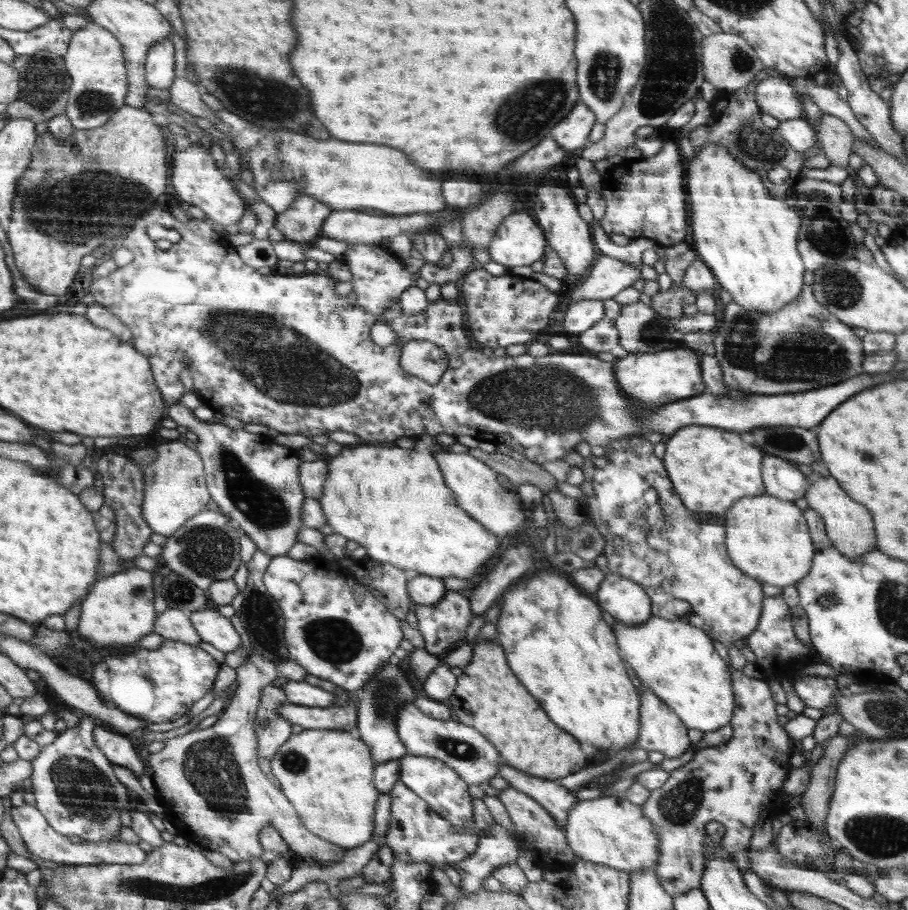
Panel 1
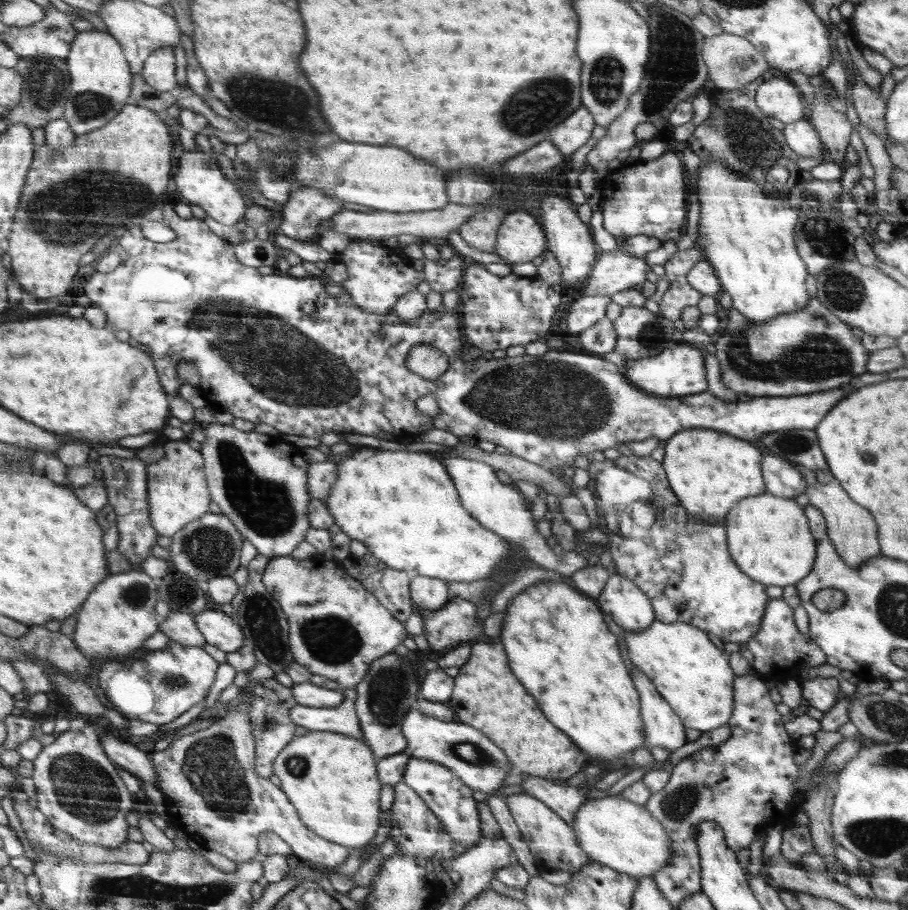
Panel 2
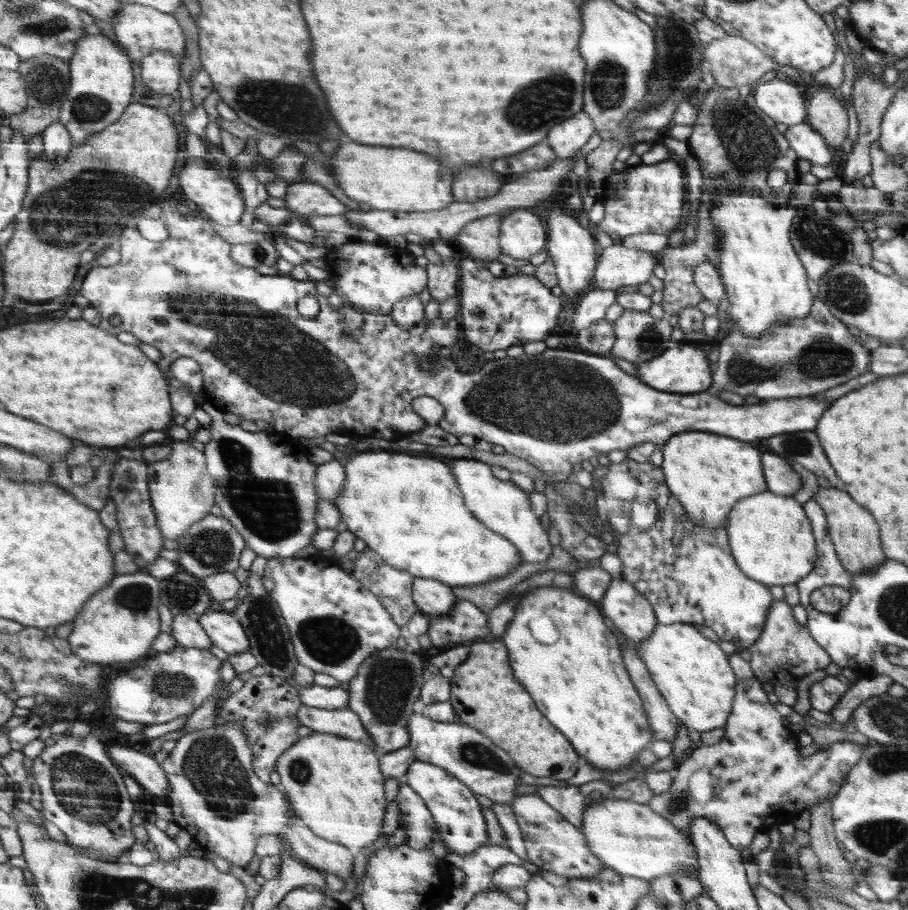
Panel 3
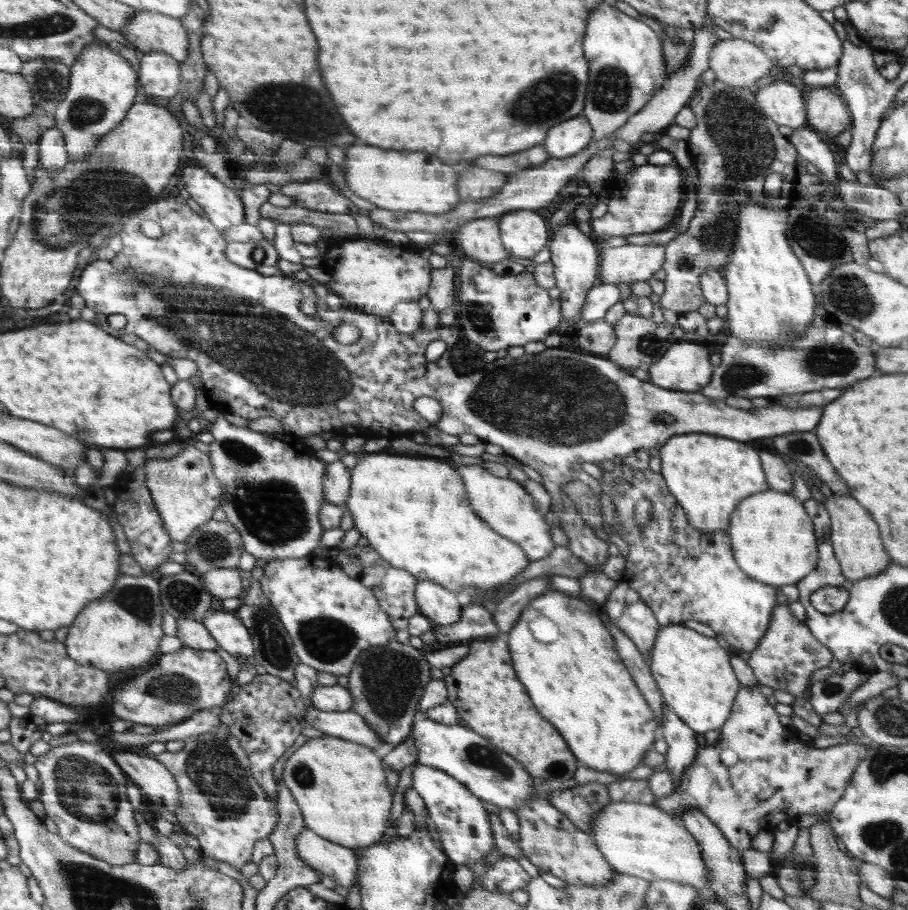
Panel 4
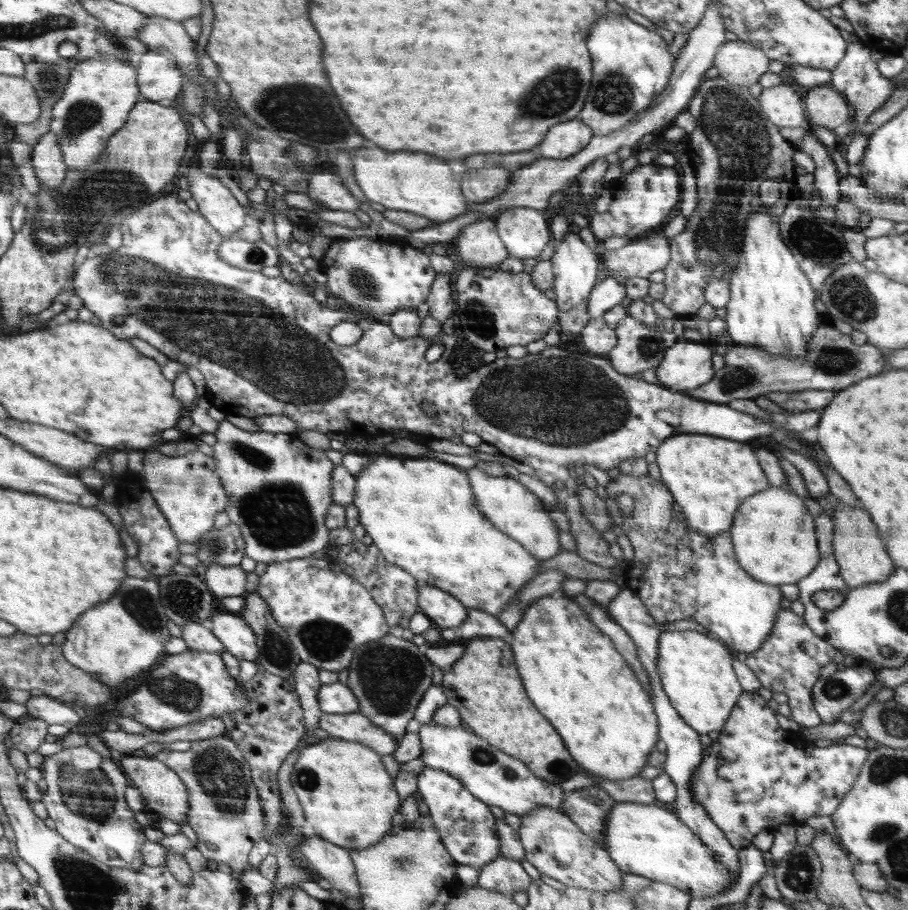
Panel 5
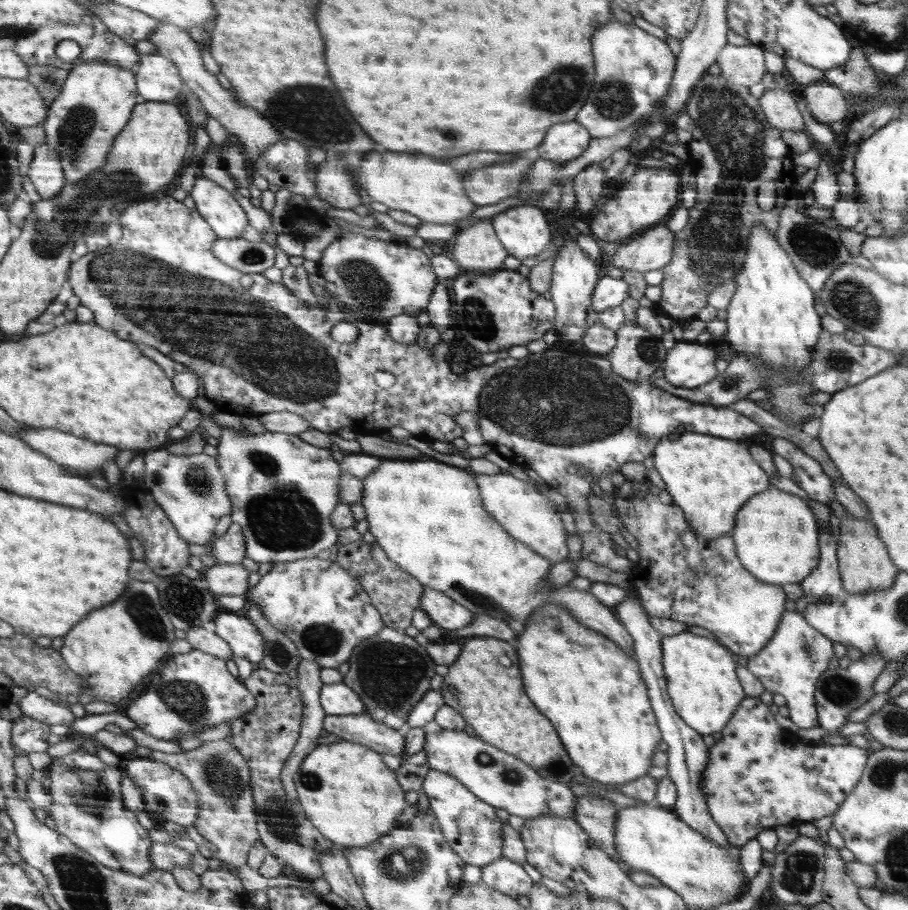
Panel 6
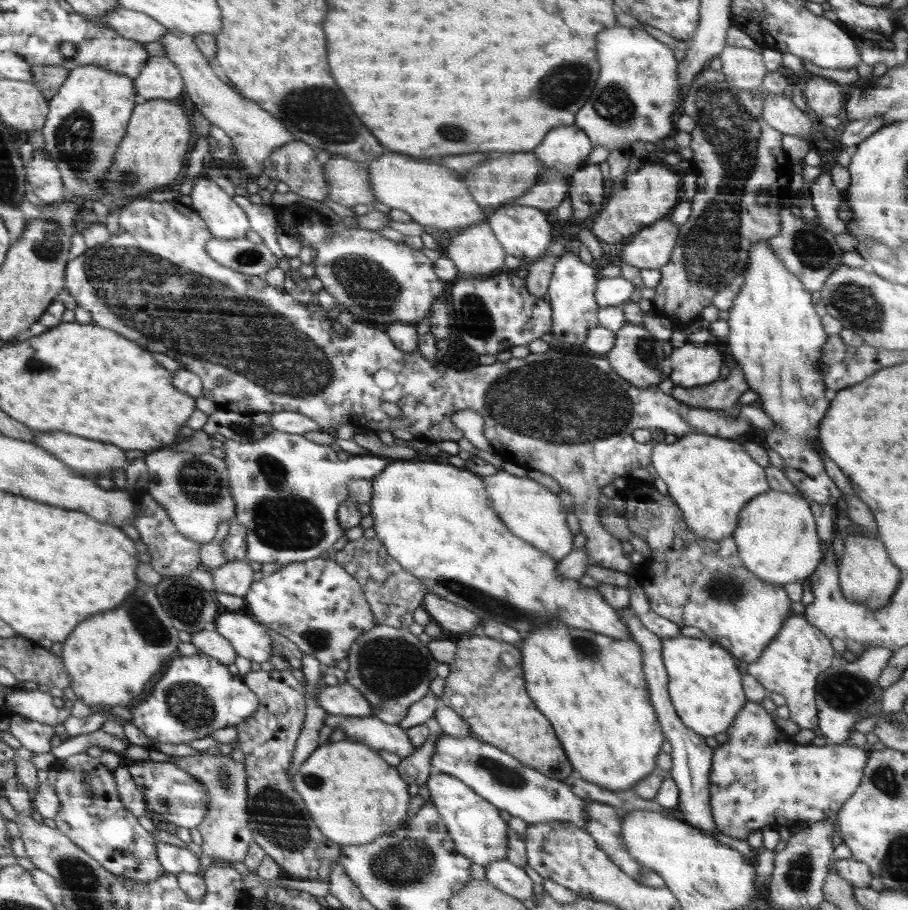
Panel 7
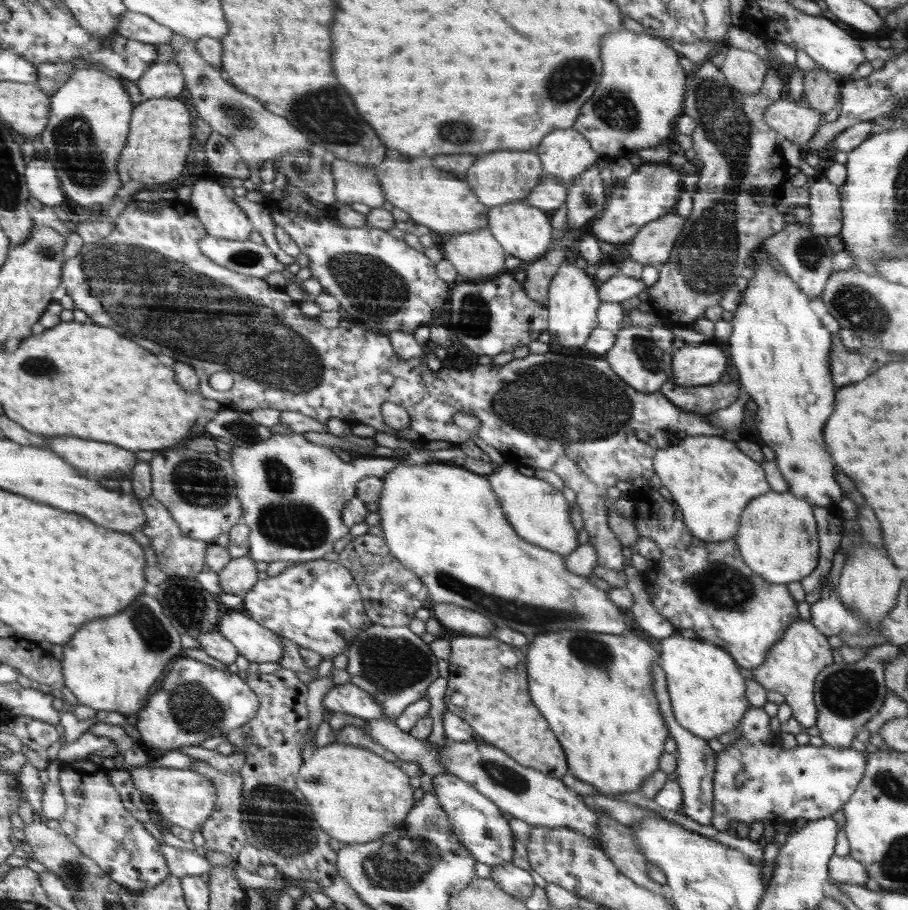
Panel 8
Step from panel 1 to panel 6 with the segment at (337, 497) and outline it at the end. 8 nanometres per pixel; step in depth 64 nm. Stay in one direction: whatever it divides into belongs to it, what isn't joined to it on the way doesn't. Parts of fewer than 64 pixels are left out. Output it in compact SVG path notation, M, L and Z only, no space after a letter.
M380 458L380 465L364 477L362 482L360 502L364 506L368 531L376 538L375 543L392 562L419 580L424 588L439 590L472 614L490 615L492 618L507 621L516 635L522 633L522 624L528 621L526 618L532 616L539 606L558 603L564 605L574 619L600 634L607 635L616 646L620 646L620 650L624 650L630 658L635 658L635 641L628 636L627 627L595 595L588 590L577 590L570 583L552 590L544 586L544 577L548 577L553 563L523 542L512 538L492 518L492 514L484 510L484 502L472 472L436 459Z

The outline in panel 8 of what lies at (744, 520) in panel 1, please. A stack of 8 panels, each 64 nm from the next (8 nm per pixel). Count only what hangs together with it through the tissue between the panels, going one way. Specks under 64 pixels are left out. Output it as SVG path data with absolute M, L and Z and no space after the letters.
M790 492L764 494L744 510L744 522L740 522L736 542L744 562L768 582L787 585L801 581L816 568L820 554L812 504Z

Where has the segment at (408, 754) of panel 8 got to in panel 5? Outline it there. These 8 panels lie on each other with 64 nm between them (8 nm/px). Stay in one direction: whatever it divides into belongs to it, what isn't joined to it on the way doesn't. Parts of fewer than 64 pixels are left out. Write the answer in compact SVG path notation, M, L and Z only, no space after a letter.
M357 712L327 714L320 716L317 728L326 731L329 737L365 744L381 756L396 751L399 741L393 735L374 727L366 716Z

